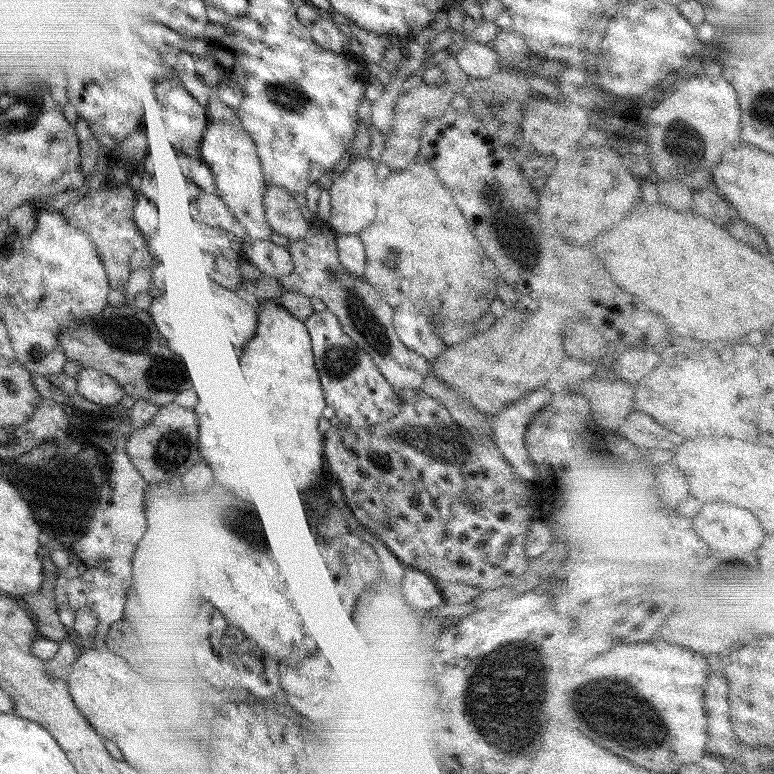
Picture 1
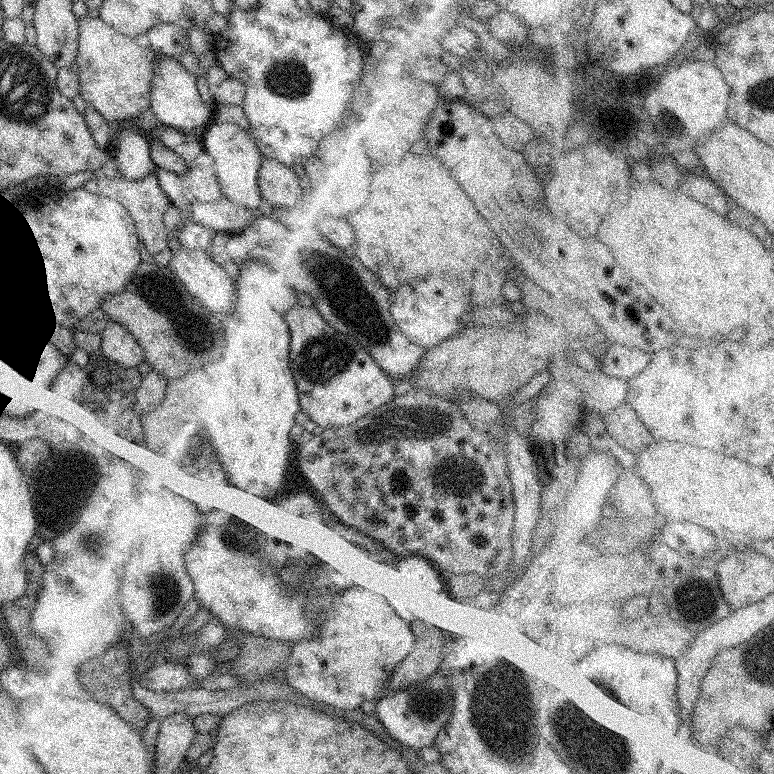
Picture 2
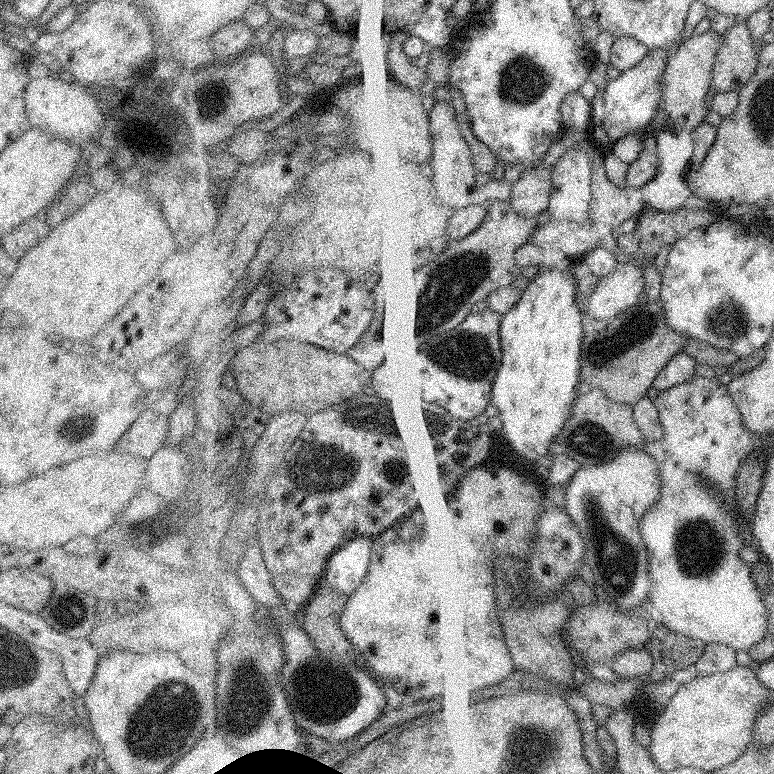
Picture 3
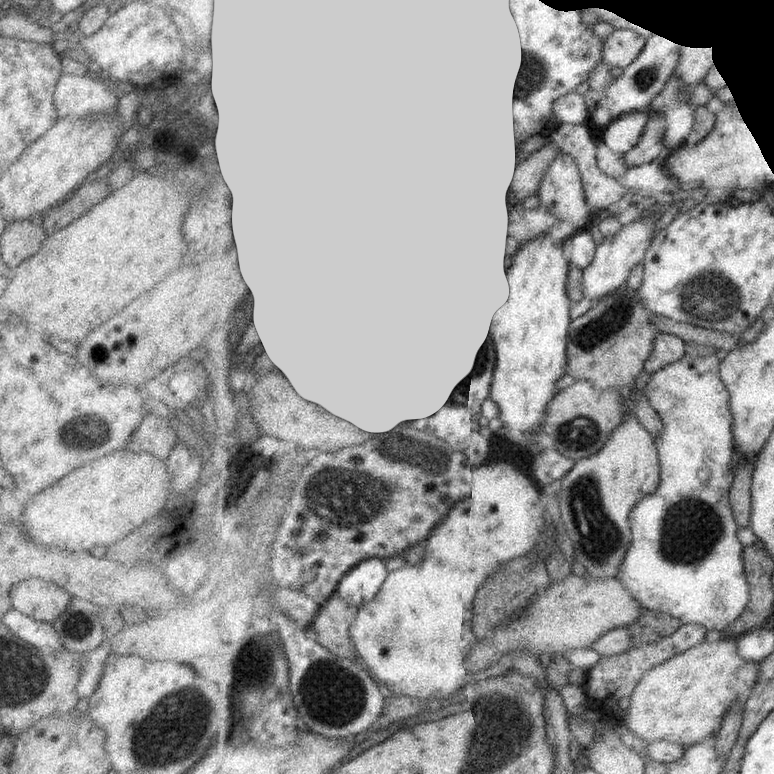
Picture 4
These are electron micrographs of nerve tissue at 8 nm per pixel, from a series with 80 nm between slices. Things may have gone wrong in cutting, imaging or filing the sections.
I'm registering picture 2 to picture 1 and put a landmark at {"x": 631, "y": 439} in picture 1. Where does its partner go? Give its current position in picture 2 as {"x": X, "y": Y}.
{"x": 616, "y": 437}

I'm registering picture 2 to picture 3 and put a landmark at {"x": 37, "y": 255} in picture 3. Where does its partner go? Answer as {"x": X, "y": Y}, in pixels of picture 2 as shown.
{"x": 747, "y": 243}

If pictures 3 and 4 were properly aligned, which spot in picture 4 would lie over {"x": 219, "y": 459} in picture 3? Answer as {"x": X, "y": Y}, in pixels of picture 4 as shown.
{"x": 230, "y": 480}

